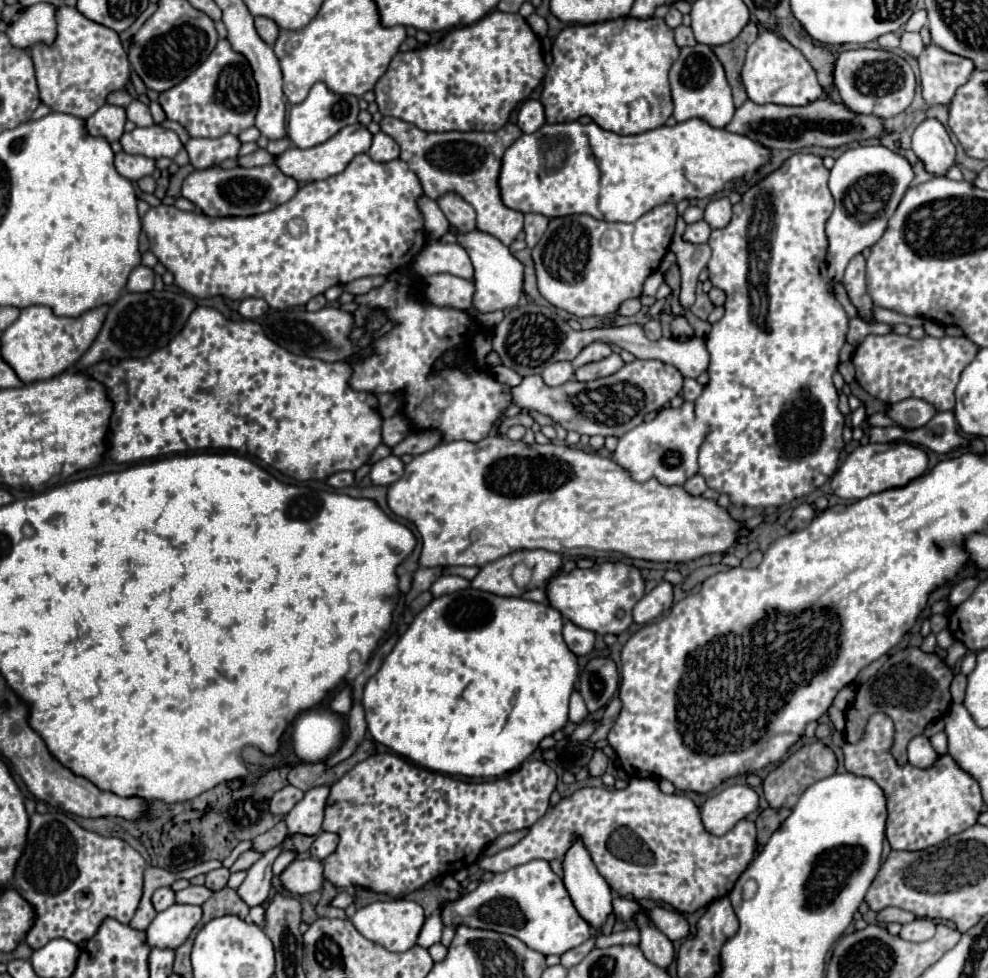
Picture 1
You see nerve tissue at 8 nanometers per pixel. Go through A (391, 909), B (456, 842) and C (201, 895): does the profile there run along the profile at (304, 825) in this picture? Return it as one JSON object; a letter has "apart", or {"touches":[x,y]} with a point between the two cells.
{"A":"apart","B":{"touches":[325,807]},"C":"apart"}

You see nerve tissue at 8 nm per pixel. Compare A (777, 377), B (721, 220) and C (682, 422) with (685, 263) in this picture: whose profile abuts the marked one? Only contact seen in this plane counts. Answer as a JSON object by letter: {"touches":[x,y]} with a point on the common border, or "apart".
{"A":{"touches":[710,254]},"B":"apart","C":"apart"}

